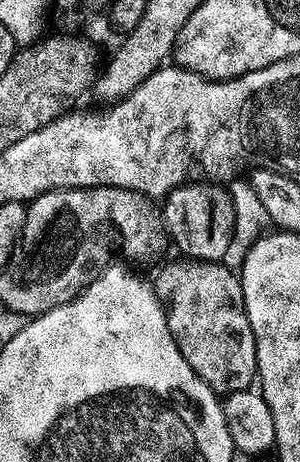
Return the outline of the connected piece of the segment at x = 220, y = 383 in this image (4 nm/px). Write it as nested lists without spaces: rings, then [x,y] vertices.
[[[178,259],[160,270],[159,277],[154,277],[153,287],[165,301],[169,330],[185,362],[189,362],[189,366],[193,366],[198,376],[220,397],[248,391],[257,380],[257,354],[253,326],[249,326],[249,314],[245,310],[242,279],[236,273],[234,276],[223,262]]]

